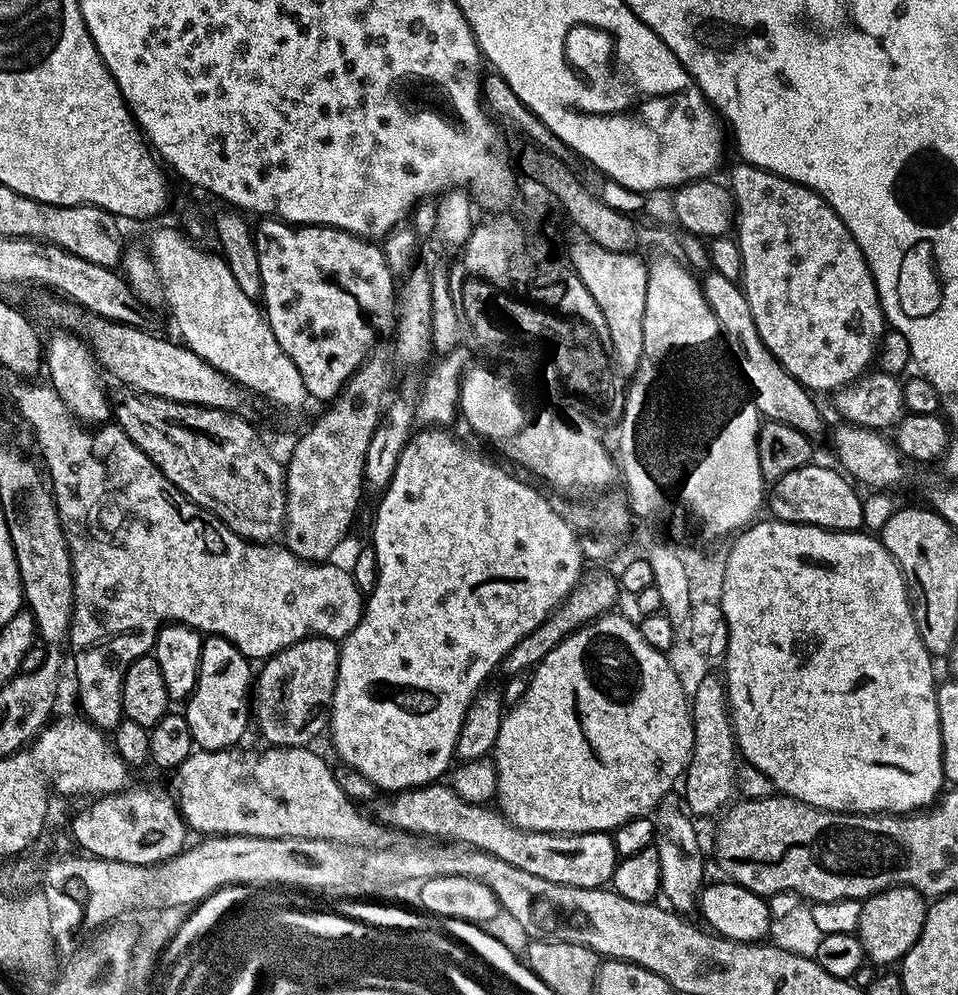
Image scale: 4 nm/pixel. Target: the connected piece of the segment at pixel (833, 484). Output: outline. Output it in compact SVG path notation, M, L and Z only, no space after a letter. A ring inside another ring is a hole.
M809 462L798 470L790 470L790 474L771 485L771 515L791 524L813 524L819 528L829 528L832 532L861 531L865 527L865 501L856 493L857 485L843 471L816 463Z

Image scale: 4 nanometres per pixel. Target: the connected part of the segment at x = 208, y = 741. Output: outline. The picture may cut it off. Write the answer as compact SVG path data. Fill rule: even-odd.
M209 635L202 646L196 688L182 708L197 749L224 754L227 748L234 747L247 734L253 688L254 668L248 657L226 638Z

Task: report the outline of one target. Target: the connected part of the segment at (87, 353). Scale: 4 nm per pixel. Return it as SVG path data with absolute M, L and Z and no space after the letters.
M56 330L43 345L42 360L48 366L50 387L62 398L62 402L77 420L88 426L103 426L110 420L110 396L100 385L102 369L96 363L95 354L86 339L74 331Z

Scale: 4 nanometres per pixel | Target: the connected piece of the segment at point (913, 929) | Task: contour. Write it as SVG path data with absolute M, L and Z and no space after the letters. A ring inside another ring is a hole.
M887 888L885 892L869 896L861 903L858 927L860 945L864 948L865 957L873 965L884 964L880 966L892 966L903 960L922 930L925 911L925 897L912 888Z

